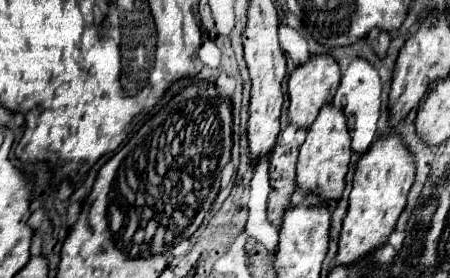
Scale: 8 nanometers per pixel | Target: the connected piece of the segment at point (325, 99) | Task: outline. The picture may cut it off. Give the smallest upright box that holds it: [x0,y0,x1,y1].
[288,54,340,128]

